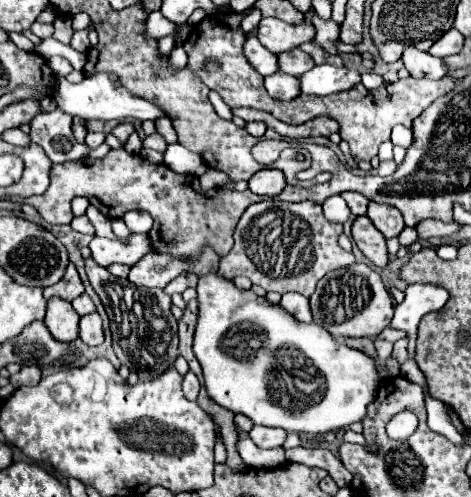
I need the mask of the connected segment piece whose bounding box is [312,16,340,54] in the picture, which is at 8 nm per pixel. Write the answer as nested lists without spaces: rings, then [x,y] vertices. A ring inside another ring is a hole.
[[[316,16],[316,20],[314,20],[312,24],[314,24],[316,30],[318,30],[318,34],[316,34],[316,42],[318,42],[326,52],[330,52],[330,54],[338,54],[338,50],[334,48],[334,40],[338,38],[340,26],[338,26],[334,20],[324,22],[324,20],[320,20],[318,16]]]

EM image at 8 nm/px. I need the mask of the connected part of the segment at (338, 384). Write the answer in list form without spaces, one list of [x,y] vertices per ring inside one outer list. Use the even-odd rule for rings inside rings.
[[[206,274],[200,276],[198,280],[198,302],[200,302],[200,314],[198,314],[198,326],[194,332],[194,354],[202,366],[202,374],[204,374],[204,386],[208,390],[208,396],[232,410],[232,412],[240,412],[244,416],[248,416],[254,424],[260,426],[270,426],[270,428],[284,428],[286,432],[296,432],[296,434],[326,434],[326,432],[334,432],[340,428],[346,428],[354,422],[362,422],[366,416],[366,408],[368,404],[372,404],[372,400],[376,398],[378,392],[378,384],[380,384],[380,376],[376,370],[376,362],[374,358],[370,358],[368,354],[348,348],[346,344],[340,344],[332,334],[328,334],[320,324],[304,324],[304,322],[296,322],[292,314],[288,314],[280,304],[272,304],[266,298],[256,296],[252,290],[238,290],[230,280],[224,280],[218,274]]]

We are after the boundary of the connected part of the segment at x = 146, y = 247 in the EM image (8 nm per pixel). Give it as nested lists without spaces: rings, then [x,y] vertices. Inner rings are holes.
[[[130,234],[130,238],[126,242],[122,242],[118,238],[110,240],[110,238],[94,236],[90,242],[90,250],[92,250],[94,260],[100,266],[110,266],[114,262],[132,266],[144,254],[148,254],[152,248],[150,248],[150,238],[146,234]]]

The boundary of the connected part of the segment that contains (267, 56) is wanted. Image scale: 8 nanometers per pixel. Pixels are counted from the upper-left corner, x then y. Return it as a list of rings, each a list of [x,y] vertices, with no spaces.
[[[248,34],[246,42],[244,42],[244,56],[248,58],[248,62],[254,66],[256,72],[260,72],[262,76],[270,76],[274,72],[278,72],[278,60],[276,54],[268,52],[254,34]]]

